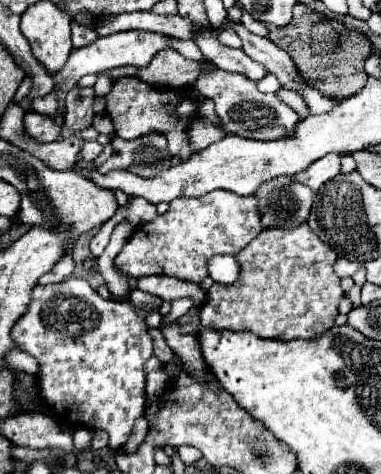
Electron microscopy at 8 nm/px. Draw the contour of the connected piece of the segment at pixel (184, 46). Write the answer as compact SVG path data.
M176 40L176 42L172 42L170 44L170 48L174 48L174 50L178 50L182 56L186 56L186 58L202 58L200 56L200 48L196 48L196 44L192 44L192 40Z

